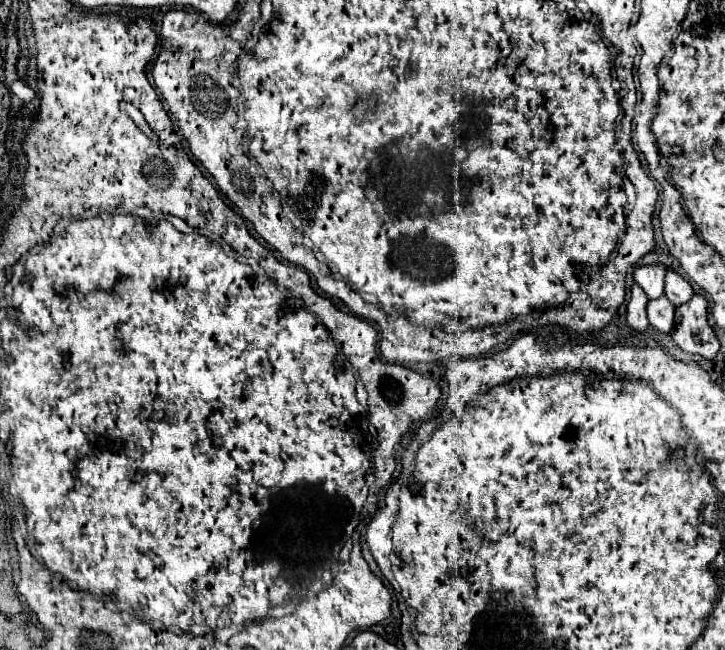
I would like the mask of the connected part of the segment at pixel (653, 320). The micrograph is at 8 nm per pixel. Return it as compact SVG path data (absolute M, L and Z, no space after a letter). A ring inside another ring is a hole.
M666 297L648 303L648 321L658 333L670 333L672 319L674 319L674 307L670 307L670 301Z

